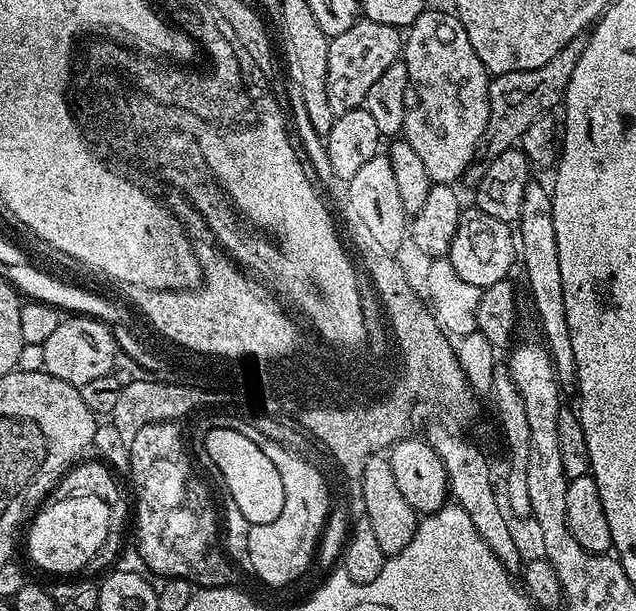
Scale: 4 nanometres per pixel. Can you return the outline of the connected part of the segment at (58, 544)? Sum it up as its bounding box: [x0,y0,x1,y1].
[28,493,111,575]

